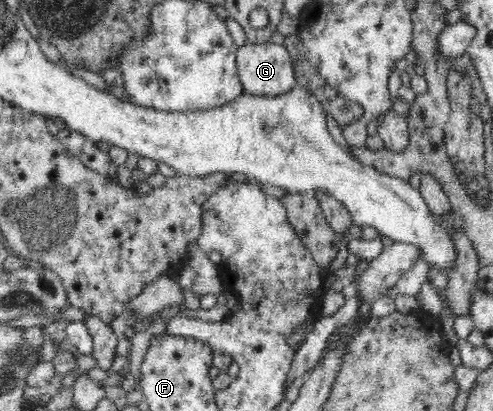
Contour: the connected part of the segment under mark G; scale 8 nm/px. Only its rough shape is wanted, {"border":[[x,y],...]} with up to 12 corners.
{"border":[[283,44],[238,47],[246,94],[277,98],[297,85]]}

